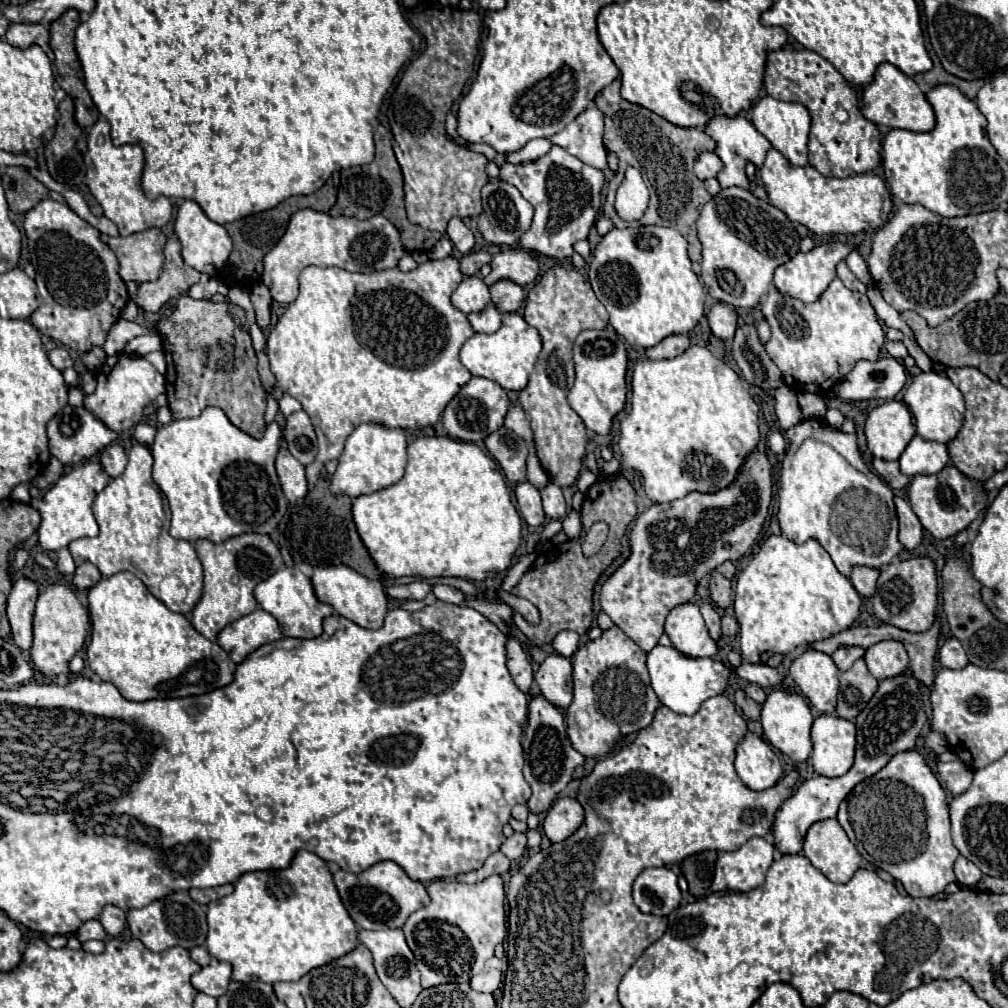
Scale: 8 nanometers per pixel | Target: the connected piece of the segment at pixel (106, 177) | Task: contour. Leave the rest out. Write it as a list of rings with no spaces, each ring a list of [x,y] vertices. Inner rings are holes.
[[[101,117],[89,133],[87,151],[84,155],[86,165],[85,181],[91,195],[99,201],[99,205],[105,211],[105,217],[109,217],[123,237],[147,231],[151,227],[163,227],[173,213],[171,201],[167,197],[159,197],[155,201],[147,199],[141,189],[141,173],[143,173],[143,149],[139,145],[121,145],[115,147],[109,137],[109,125]]]

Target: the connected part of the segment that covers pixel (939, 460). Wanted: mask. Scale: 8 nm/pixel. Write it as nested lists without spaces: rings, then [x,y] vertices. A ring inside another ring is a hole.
[[[919,435],[911,439],[907,449],[899,457],[901,471],[909,477],[913,475],[931,475],[939,473],[949,461],[949,451],[945,443],[939,441],[927,441]]]

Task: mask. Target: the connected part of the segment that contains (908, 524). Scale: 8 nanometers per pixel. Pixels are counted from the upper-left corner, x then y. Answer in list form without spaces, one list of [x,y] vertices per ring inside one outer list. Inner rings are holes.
[[[895,497],[895,507],[899,517],[899,541],[905,545],[905,549],[911,551],[921,543],[921,537],[923,537],[921,521],[903,497]]]

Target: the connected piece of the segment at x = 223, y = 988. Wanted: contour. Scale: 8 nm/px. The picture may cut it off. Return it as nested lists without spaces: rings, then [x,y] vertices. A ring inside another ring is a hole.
[[[211,961],[207,967],[203,967],[199,973],[191,977],[191,983],[197,991],[211,995],[219,999],[227,993],[231,981],[231,963],[225,961]]]

